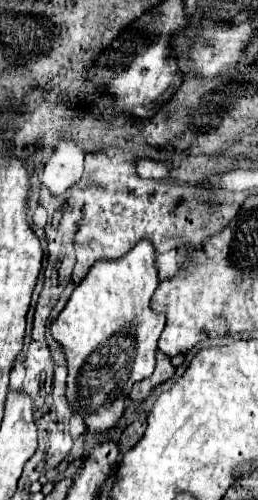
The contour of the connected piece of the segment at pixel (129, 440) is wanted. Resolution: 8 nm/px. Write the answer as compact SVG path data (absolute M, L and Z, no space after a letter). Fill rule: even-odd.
M133 422L133 424L129 424L125 430L123 430L123 434L121 434L121 440L119 440L119 446L121 446L121 452L125 452L125 450L129 450L129 448L133 448L139 440L141 440L141 436L143 436L143 432L145 432L145 422Z

